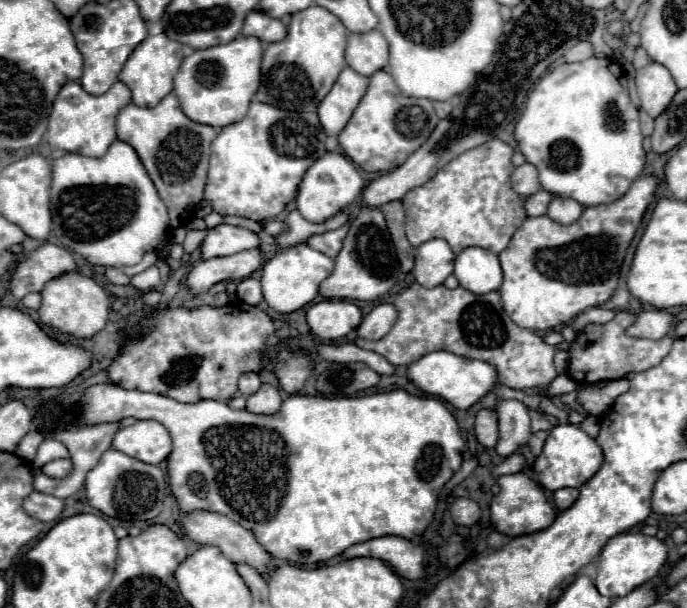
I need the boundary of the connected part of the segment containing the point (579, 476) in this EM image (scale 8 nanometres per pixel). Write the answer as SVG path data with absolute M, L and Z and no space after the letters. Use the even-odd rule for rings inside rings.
M556 425L544 443L542 453L534 461L534 473L538 483L548 491L558 491L564 487L584 485L602 465L602 449L598 443L588 437L578 425Z

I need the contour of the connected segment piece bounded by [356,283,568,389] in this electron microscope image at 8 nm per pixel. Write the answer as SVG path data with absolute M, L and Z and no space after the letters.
M412 283L394 299L394 307L398 309L398 319L390 333L378 341L356 339L356 345L386 357L396 367L408 367L432 351L450 351L468 359L492 363L498 369L498 381L502 385L514 389L546 389L548 383L558 375L552 363L554 353L558 349L568 349L568 343L550 347L538 333L518 327L502 309L498 291L476 295L462 287L448 289L438 285L434 289L424 289L422 285Z

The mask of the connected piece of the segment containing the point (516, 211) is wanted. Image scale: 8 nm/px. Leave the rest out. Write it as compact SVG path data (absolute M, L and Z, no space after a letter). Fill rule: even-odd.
M500 139L488 141L450 161L424 185L410 189L402 199L410 245L418 249L418 245L440 237L448 241L456 255L472 245L484 247L492 253L506 249L510 237L526 219L524 203L508 183L514 169L510 163L512 153L514 149Z

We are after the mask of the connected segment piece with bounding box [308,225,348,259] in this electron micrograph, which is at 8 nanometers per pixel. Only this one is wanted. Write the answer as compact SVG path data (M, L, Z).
M344 225L336 231L314 235L308 239L308 245L320 253L326 253L330 259L334 259L342 249L342 241L346 239L346 231L348 231L348 225Z

